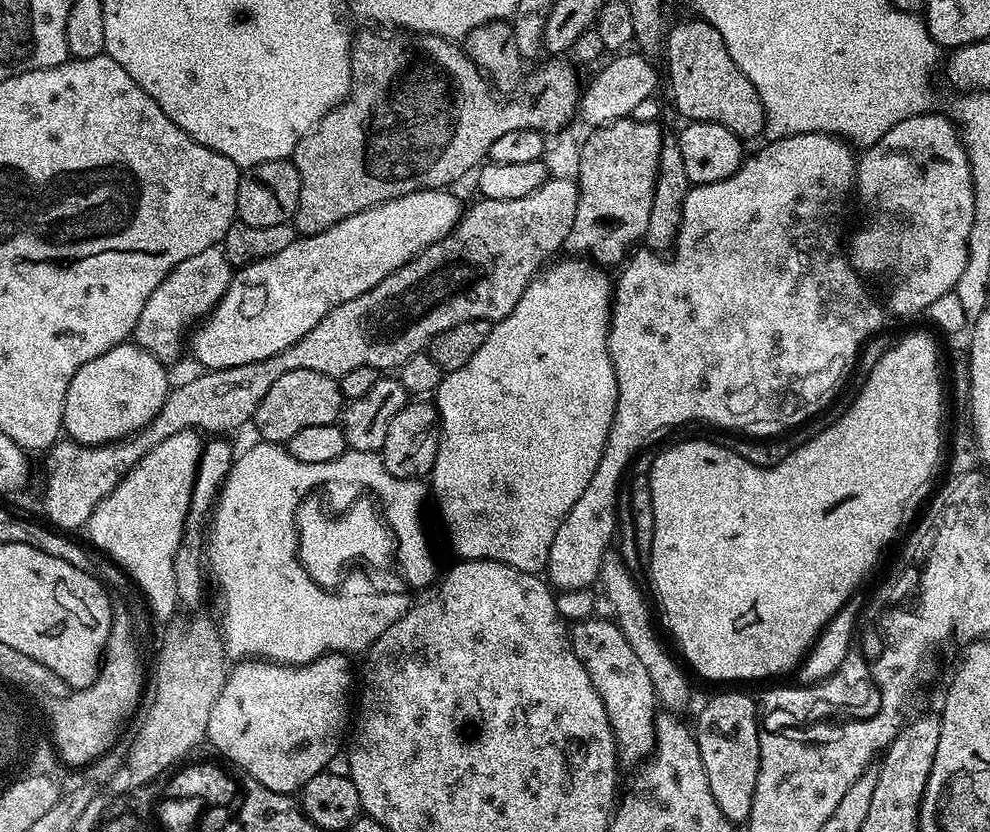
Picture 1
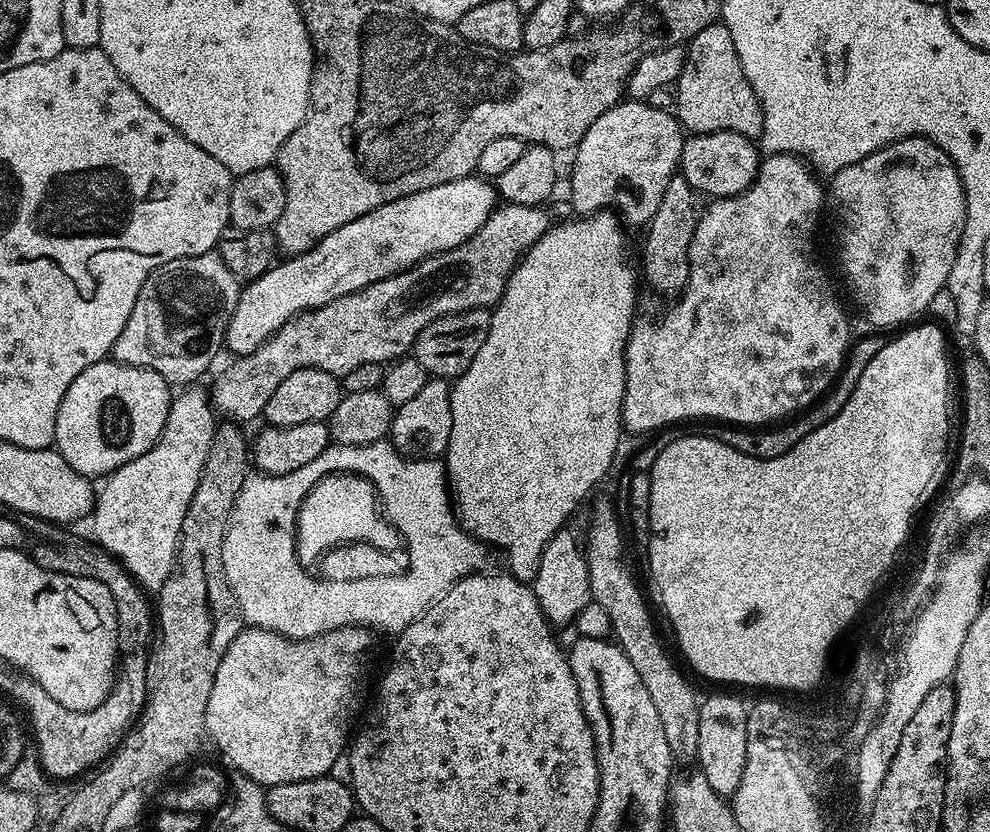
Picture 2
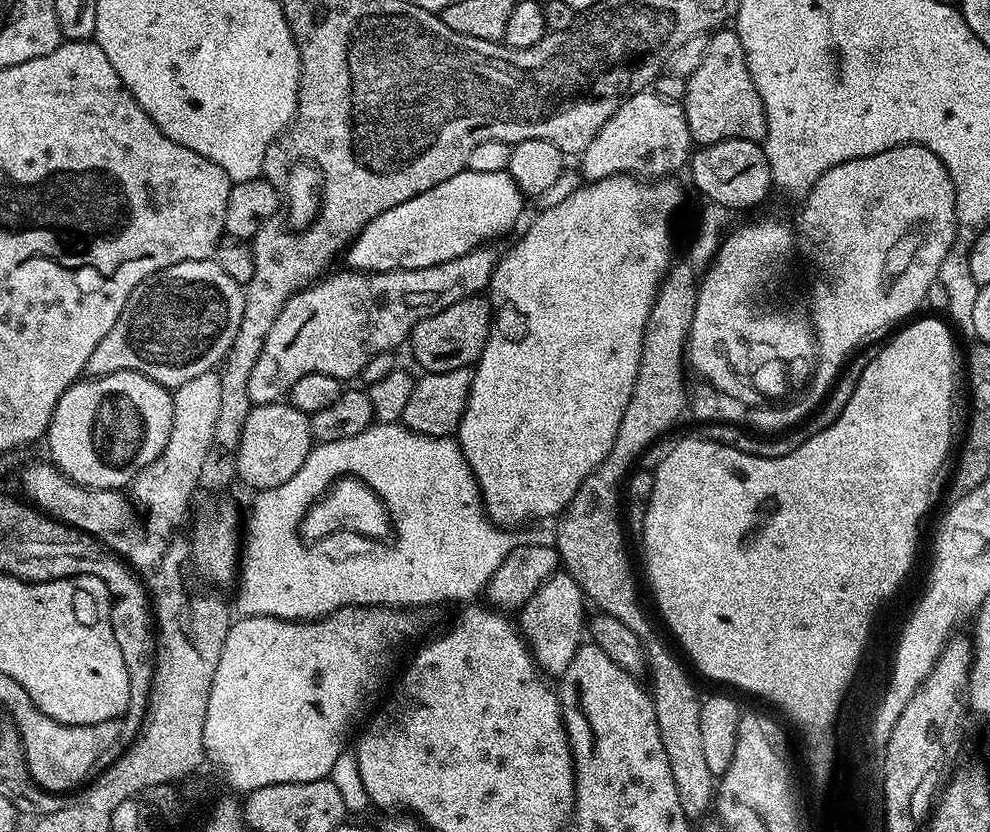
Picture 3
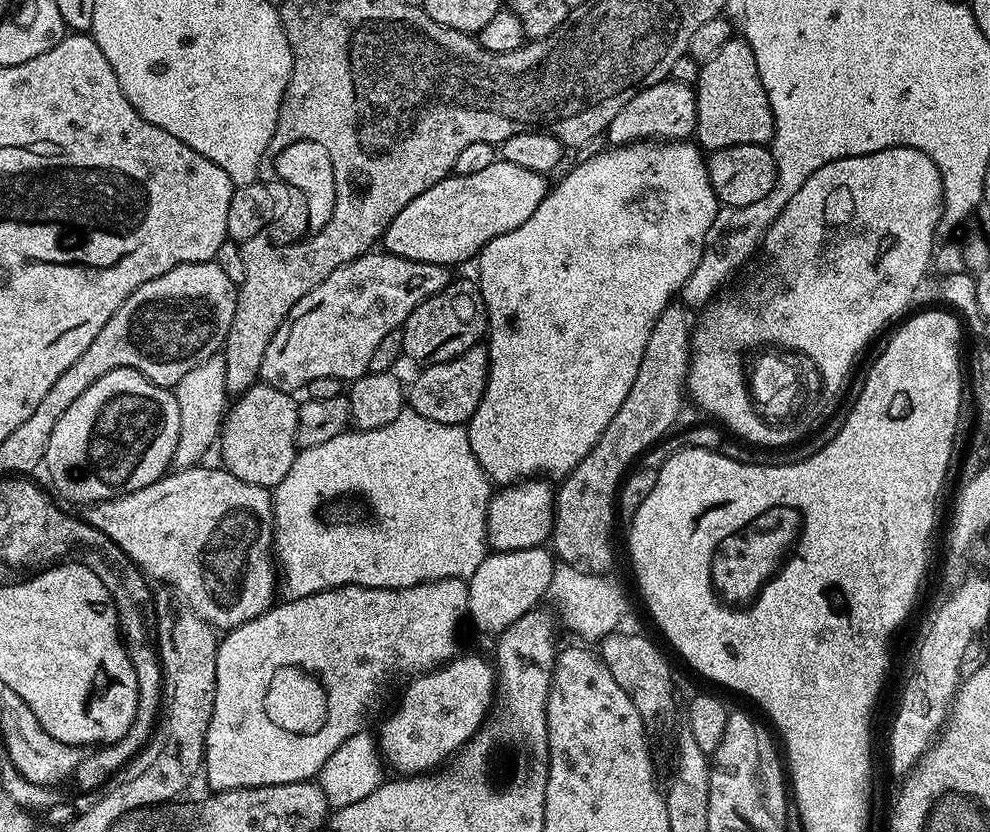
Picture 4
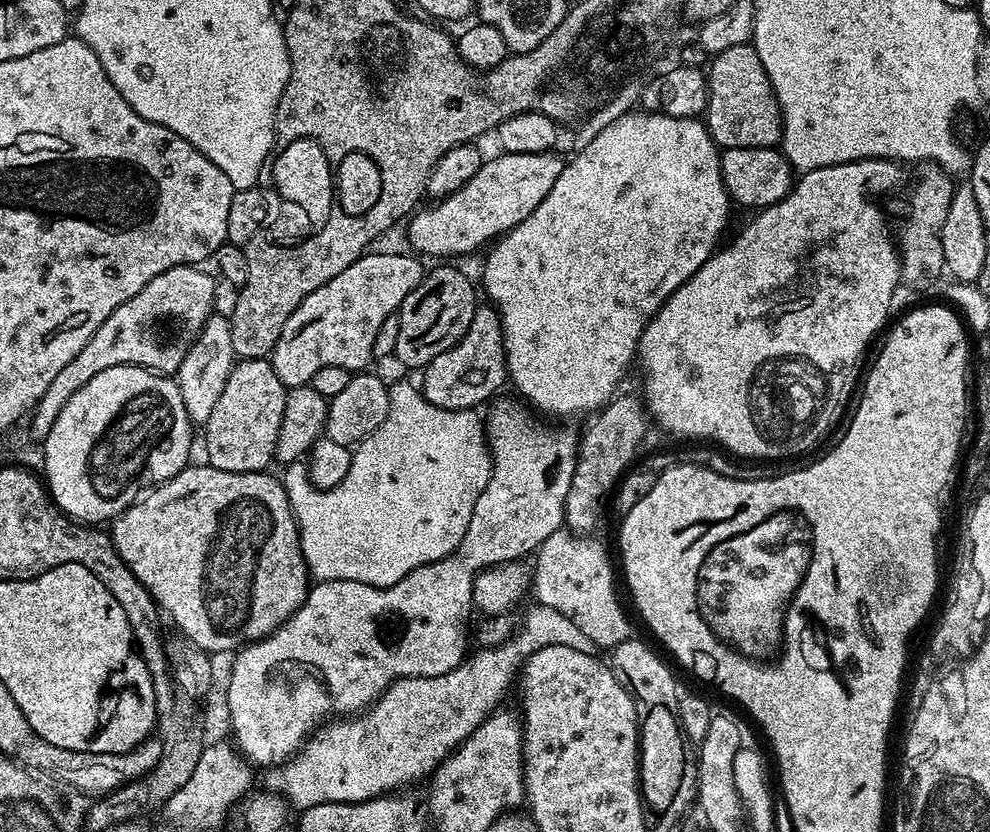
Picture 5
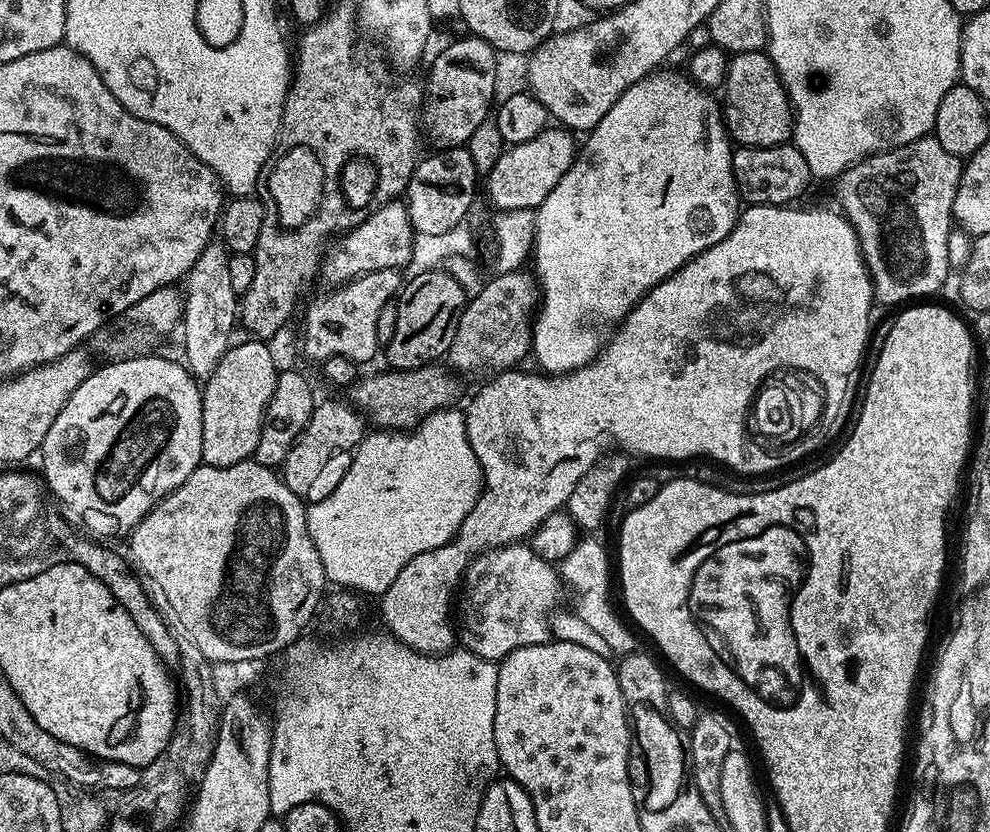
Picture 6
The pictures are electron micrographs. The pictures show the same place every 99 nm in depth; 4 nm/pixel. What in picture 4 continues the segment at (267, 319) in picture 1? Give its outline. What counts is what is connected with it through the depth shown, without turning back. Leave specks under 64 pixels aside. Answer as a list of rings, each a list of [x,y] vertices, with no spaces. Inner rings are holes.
[[[499,158],[486,166],[486,170],[478,170],[478,174],[447,176],[442,182],[430,186],[426,194],[418,194],[418,198],[414,198],[410,206],[402,206],[398,218],[394,218],[394,222],[390,222],[390,226],[384,230],[383,251],[410,258],[414,262],[445,266],[460,264],[471,256],[472,259],[479,257],[480,249],[486,246],[486,242],[498,238],[498,234],[510,234],[510,230],[522,226],[522,222],[526,222],[526,218],[530,218],[530,214],[538,210],[542,198],[550,191],[550,184],[544,180],[547,180],[545,173],[526,170],[526,166],[514,166],[514,162]]]

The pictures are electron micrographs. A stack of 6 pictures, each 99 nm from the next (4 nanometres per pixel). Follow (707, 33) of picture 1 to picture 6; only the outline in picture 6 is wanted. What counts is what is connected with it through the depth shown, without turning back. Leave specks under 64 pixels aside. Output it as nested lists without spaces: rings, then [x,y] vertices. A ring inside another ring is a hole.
[[[767,51],[738,52],[729,59],[722,89],[722,111],[728,135],[737,145],[769,148],[792,140],[792,103]]]

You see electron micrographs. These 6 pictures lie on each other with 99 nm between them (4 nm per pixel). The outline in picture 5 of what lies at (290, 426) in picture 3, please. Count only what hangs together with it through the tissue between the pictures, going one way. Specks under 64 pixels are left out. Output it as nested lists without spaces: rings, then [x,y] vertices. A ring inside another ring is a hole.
[[[271,359],[240,360],[232,365],[230,378],[226,378],[226,386],[218,403],[210,413],[210,418],[202,426],[204,432],[204,452],[208,455],[207,463],[218,470],[227,472],[263,472],[276,458],[278,430],[282,426],[282,414],[286,410],[287,391],[278,374],[274,374]]]

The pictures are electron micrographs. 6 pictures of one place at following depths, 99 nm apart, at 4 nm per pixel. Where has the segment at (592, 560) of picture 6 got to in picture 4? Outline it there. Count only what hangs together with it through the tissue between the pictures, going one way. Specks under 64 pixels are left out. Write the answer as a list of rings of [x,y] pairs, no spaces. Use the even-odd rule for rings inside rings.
[[[559,563],[553,572],[552,582],[548,588],[547,595],[549,599],[553,599],[556,608],[555,611],[561,620],[561,623],[572,630],[576,635],[586,639],[583,641],[599,642],[610,633],[617,631],[621,627],[621,620],[628,606],[626,596],[623,590],[612,580],[608,579],[607,575],[582,571],[570,564]]]

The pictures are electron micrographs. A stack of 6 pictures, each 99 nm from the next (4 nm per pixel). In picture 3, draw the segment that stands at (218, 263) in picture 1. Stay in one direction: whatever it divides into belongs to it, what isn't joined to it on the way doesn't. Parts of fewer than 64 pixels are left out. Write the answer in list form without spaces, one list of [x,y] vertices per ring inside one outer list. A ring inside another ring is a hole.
[[[215,259],[191,260],[190,262],[178,262],[174,266],[166,266],[154,273],[153,276],[147,276],[132,291],[126,306],[122,310],[122,314],[118,314],[118,322],[114,322],[114,326],[110,326],[110,334],[106,334],[106,338],[102,338],[102,342],[98,342],[94,354],[90,354],[90,362],[86,369],[87,375],[95,378],[97,376],[109,376],[115,372],[141,372],[146,378],[158,382],[163,388],[174,390],[178,386],[182,386],[182,382],[190,382],[190,378],[198,378],[198,374],[206,374],[213,371],[223,361],[224,356],[234,342],[234,334],[238,334],[238,326],[242,322],[243,309],[244,288],[238,282],[234,282],[234,278],[230,278],[230,274],[226,274],[226,270],[222,270],[222,266],[218,266]]]

